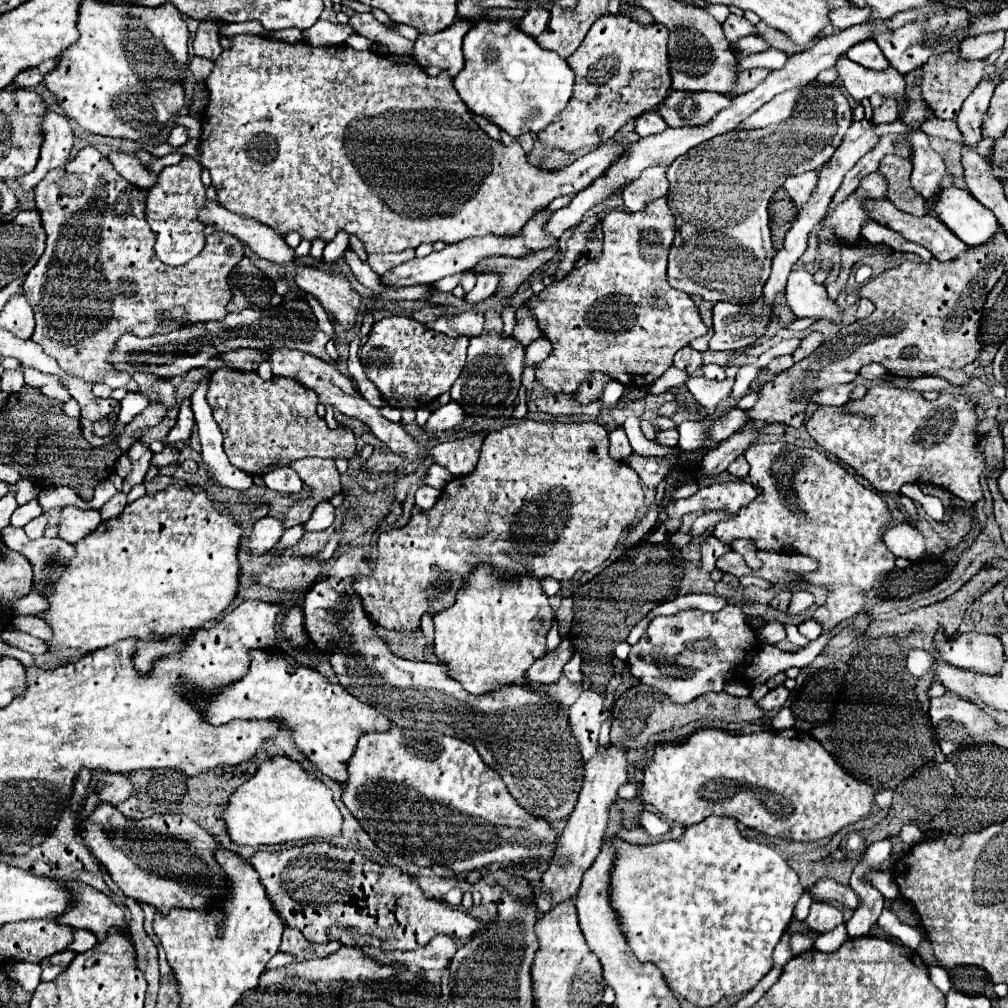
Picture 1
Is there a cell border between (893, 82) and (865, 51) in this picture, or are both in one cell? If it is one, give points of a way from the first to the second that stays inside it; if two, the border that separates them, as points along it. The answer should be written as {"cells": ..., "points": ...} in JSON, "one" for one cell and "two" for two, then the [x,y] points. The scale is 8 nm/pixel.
{"cells":"two","points":[[846,55],[852,62],[856,62],[856,64],[860,64],[860,66],[870,70],[884,71],[891,67]]}

